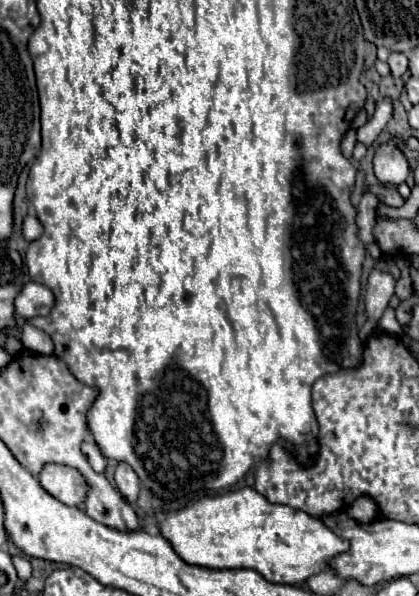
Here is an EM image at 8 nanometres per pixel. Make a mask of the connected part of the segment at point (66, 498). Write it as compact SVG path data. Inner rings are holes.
M45 464L37 480L53 498L57 498L67 506L77 506L85 502L85 496L89 490L81 472L61 464Z

